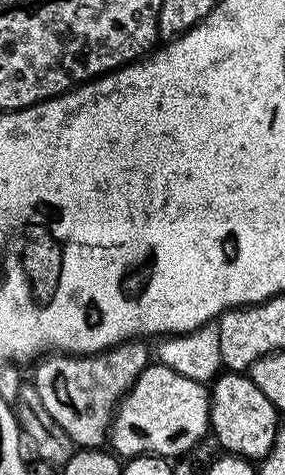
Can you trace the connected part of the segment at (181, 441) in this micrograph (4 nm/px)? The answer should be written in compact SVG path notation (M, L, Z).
M151 365L140 373L110 422L109 446L118 457L153 453L182 457L207 438L210 431L210 392L207 384L180 377L172 369Z

